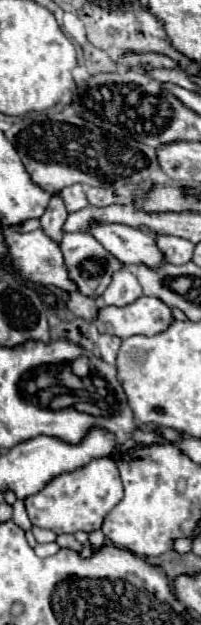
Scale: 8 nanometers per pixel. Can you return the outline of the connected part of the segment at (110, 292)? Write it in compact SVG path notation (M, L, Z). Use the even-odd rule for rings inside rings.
M121 267L119 271L113 273L113 279L109 287L105 289L105 293L101 295L101 299L105 305L123 307L123 305L133 303L133 299L139 299L141 295L143 293L141 293L141 285L137 277L127 267Z

